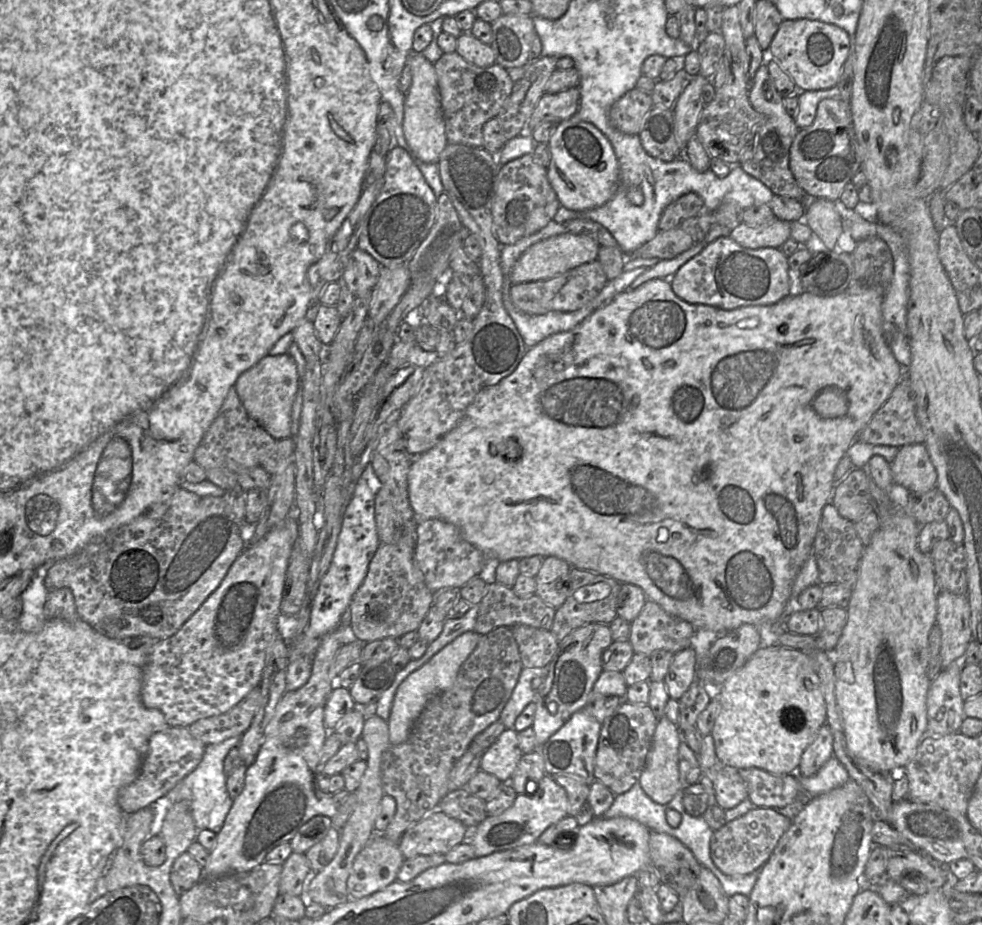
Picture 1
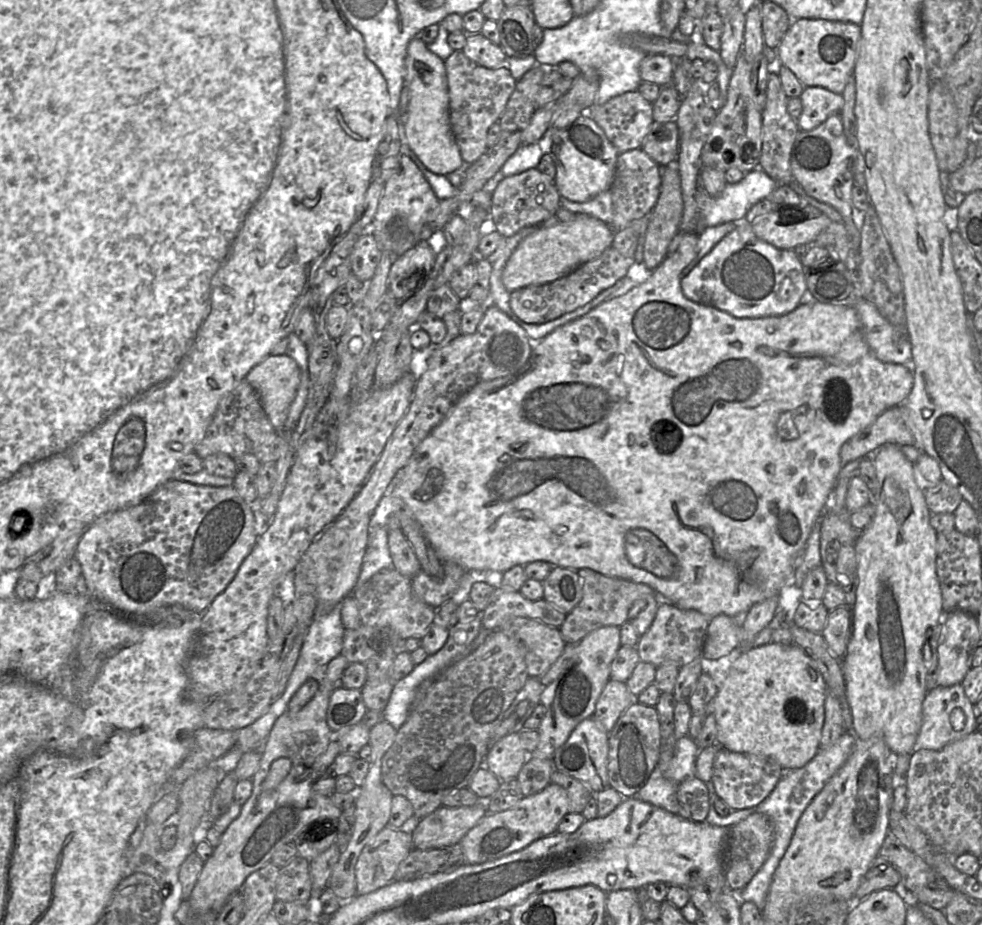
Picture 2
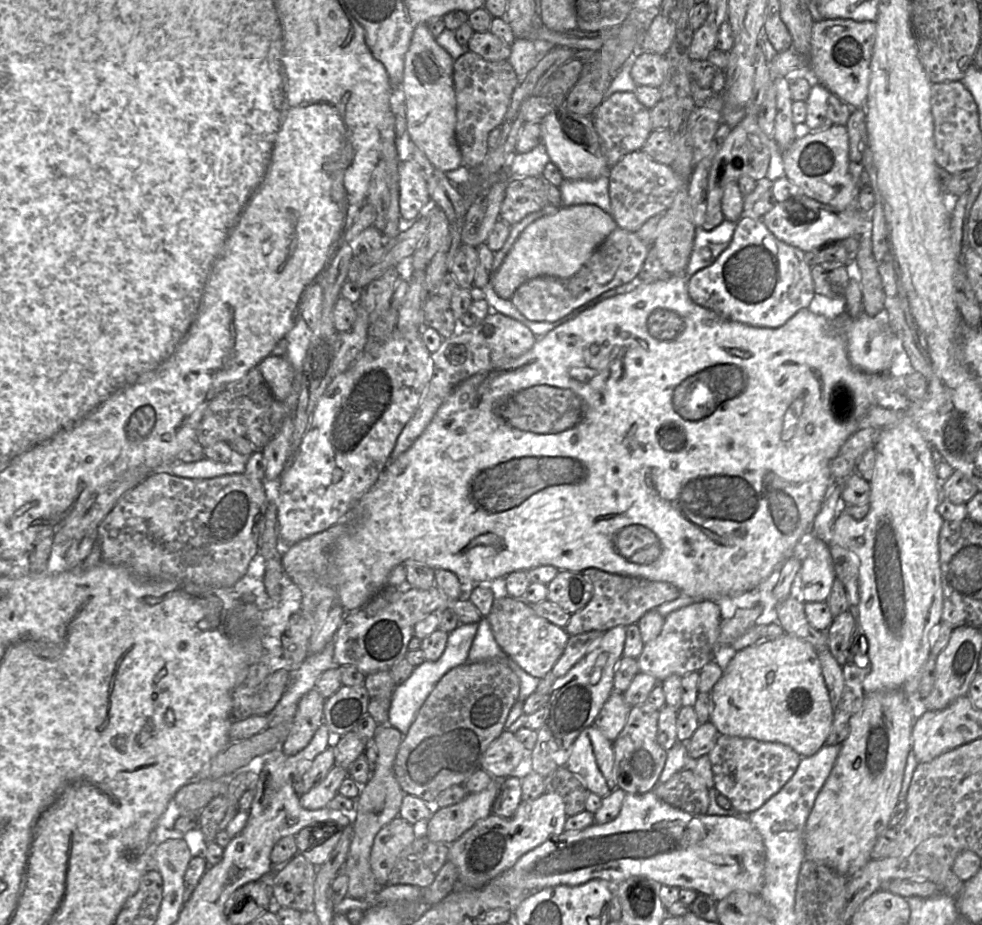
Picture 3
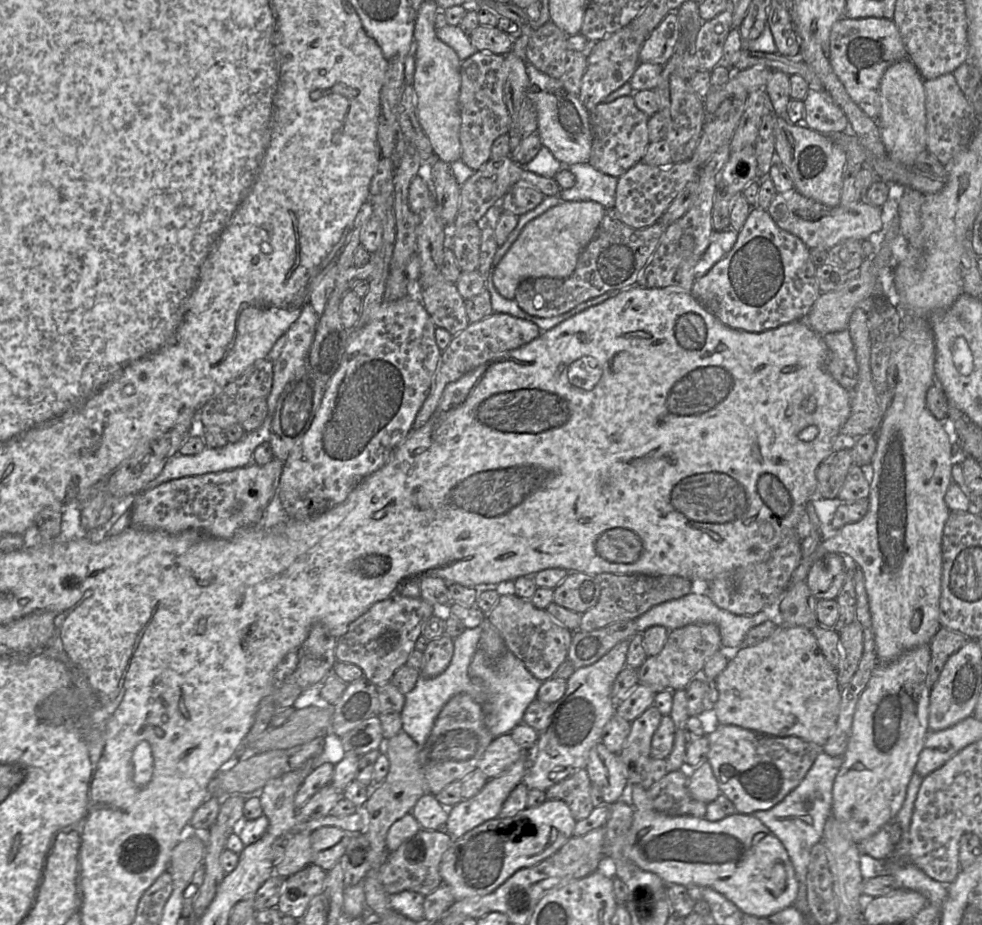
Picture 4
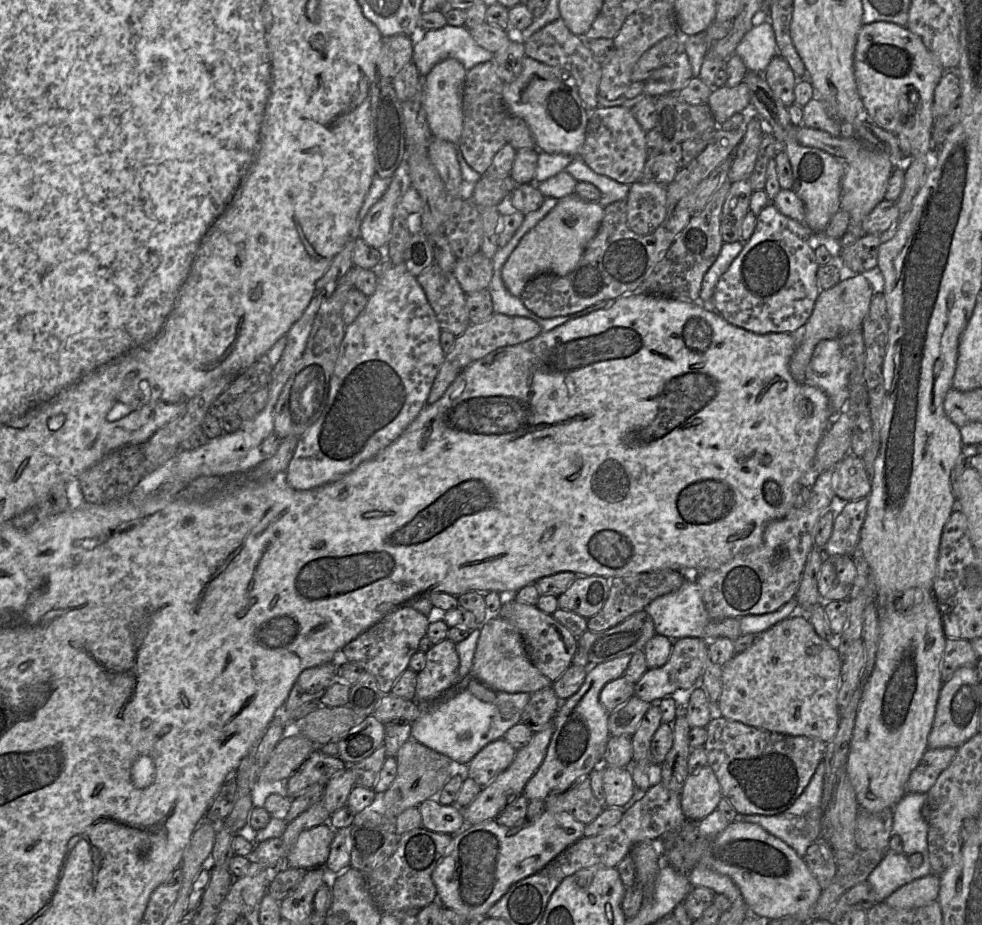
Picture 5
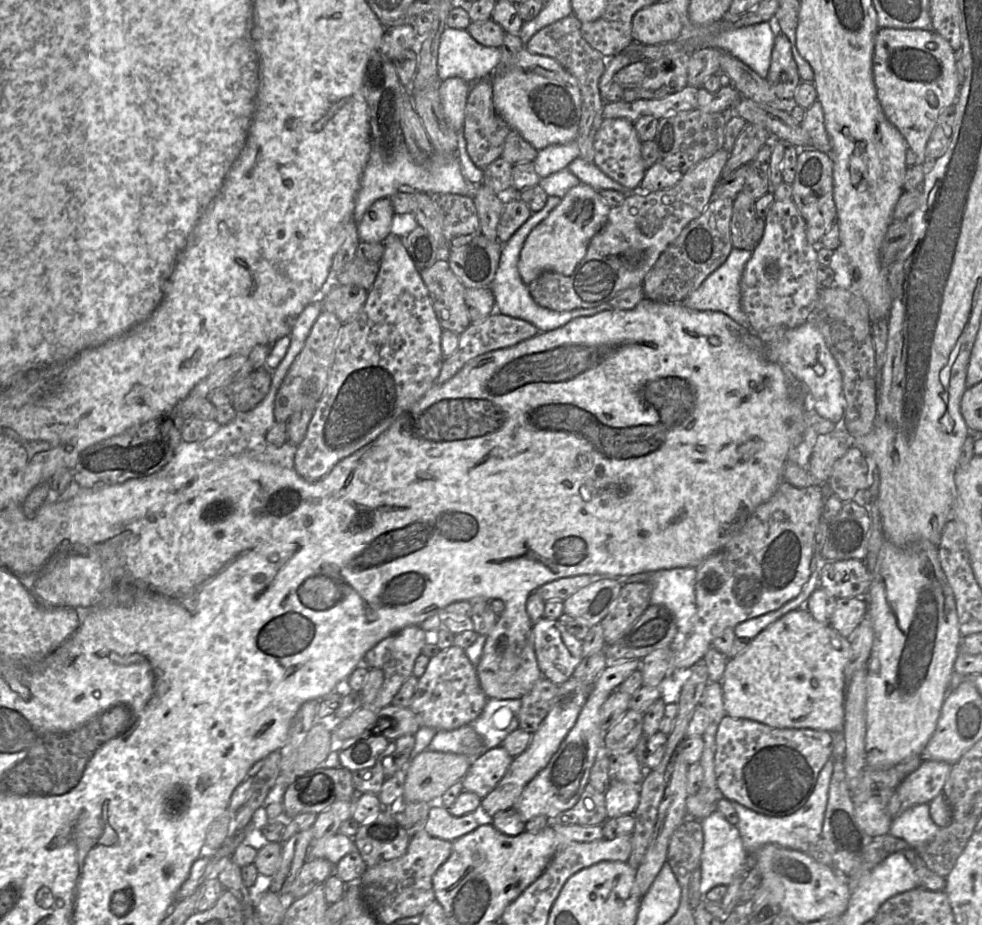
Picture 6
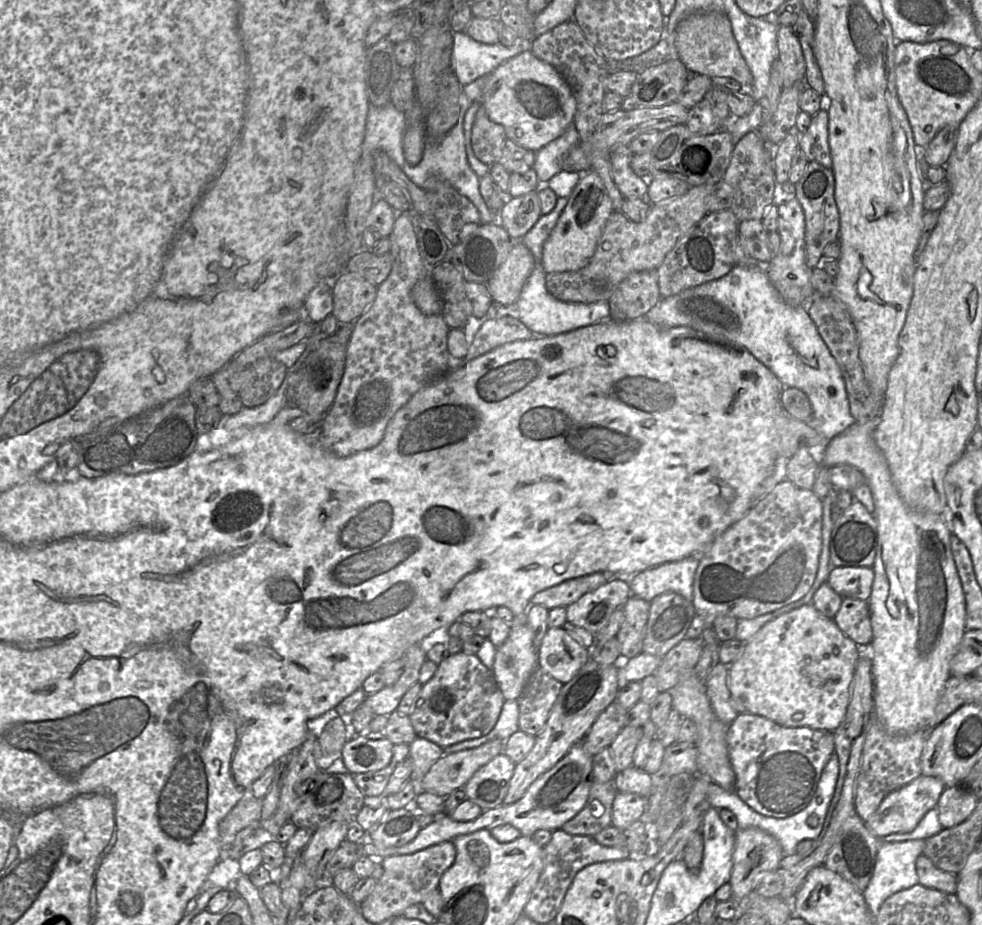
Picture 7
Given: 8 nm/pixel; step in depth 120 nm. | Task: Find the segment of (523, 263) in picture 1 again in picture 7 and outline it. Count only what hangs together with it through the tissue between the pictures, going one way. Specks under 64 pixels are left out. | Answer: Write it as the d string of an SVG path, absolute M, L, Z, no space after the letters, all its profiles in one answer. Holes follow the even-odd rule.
M590 170L582 174L552 229L542 250L540 265L545 273L575 272L585 267L595 253L597 243L614 207L601 177Z

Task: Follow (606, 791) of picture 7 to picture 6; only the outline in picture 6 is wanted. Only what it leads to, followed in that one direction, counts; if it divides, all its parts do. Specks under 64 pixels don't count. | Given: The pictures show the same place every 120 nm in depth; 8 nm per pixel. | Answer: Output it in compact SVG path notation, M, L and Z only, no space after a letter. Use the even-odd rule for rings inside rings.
M588 783L578 802L570 809L558 814L556 817L547 817L548 825L602 825L606 820L605 793L597 791Z

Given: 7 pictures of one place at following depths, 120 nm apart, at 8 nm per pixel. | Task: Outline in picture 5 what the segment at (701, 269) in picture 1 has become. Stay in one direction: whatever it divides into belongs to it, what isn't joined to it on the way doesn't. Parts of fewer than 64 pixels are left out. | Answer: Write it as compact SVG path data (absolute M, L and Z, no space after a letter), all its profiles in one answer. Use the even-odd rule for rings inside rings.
M768 204L758 215L755 231L719 279L712 307L727 322L756 334L798 334L820 293L814 233Z

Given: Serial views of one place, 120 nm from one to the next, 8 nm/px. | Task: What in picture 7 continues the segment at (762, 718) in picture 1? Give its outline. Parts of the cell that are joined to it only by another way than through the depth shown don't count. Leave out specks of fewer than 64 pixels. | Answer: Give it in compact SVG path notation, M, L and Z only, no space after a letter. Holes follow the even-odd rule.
M812 603L800 606L767 622L762 628L746 641L741 655L728 666L728 687L735 710L741 714L758 715L767 718L784 727L809 727L816 730L833 732L845 717L850 699L849 687L854 670L863 649L847 637L835 624L833 619L822 615Z

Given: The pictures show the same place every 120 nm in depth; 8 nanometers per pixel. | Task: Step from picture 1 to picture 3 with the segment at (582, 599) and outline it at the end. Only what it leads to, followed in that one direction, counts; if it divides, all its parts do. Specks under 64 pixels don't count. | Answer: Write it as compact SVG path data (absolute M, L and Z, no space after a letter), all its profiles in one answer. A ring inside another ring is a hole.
M587 568L581 573L591 581L594 591L586 606L571 614L569 622L564 628L570 636L594 630L607 631L618 625L627 627L637 623L648 611L681 596L680 590L669 582L622 576L597 568Z

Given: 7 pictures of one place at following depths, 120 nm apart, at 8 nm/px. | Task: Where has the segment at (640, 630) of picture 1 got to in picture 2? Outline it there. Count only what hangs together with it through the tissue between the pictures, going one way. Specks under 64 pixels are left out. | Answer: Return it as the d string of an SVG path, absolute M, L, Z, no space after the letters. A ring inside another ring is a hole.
M660 599L651 626L640 636L636 646L640 660L655 667L666 663L675 663L678 667L681 667L697 657L701 657L710 619L696 610L681 609Z

